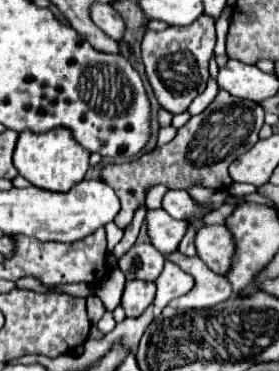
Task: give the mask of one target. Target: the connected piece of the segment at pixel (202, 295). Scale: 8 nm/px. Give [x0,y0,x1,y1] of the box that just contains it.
[166,252,230,308]

